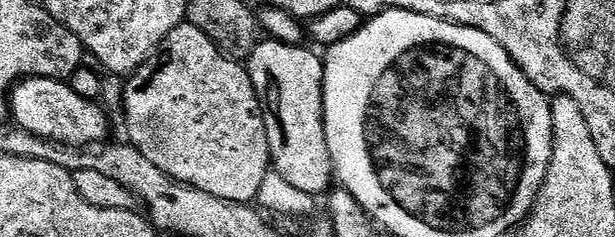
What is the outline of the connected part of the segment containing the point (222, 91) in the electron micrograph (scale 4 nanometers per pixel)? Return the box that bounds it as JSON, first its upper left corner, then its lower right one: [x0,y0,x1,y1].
[124,22,273,204]

